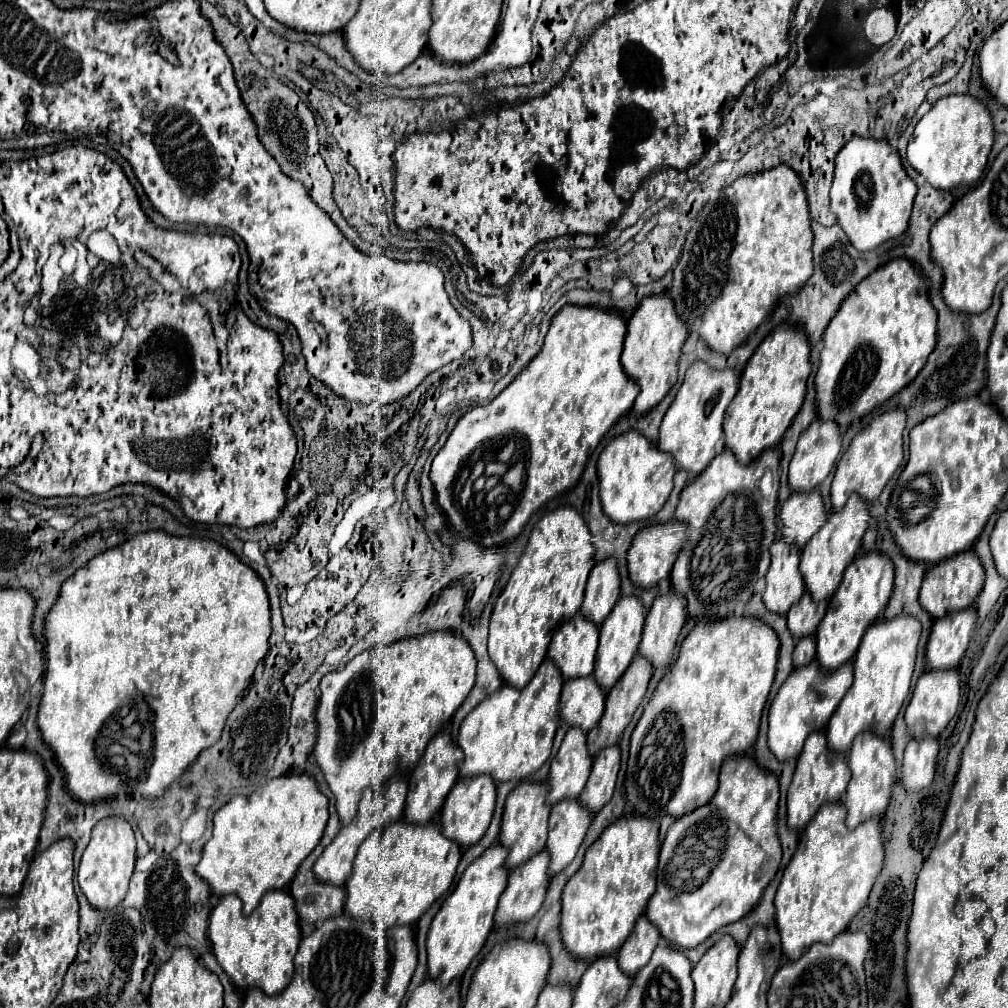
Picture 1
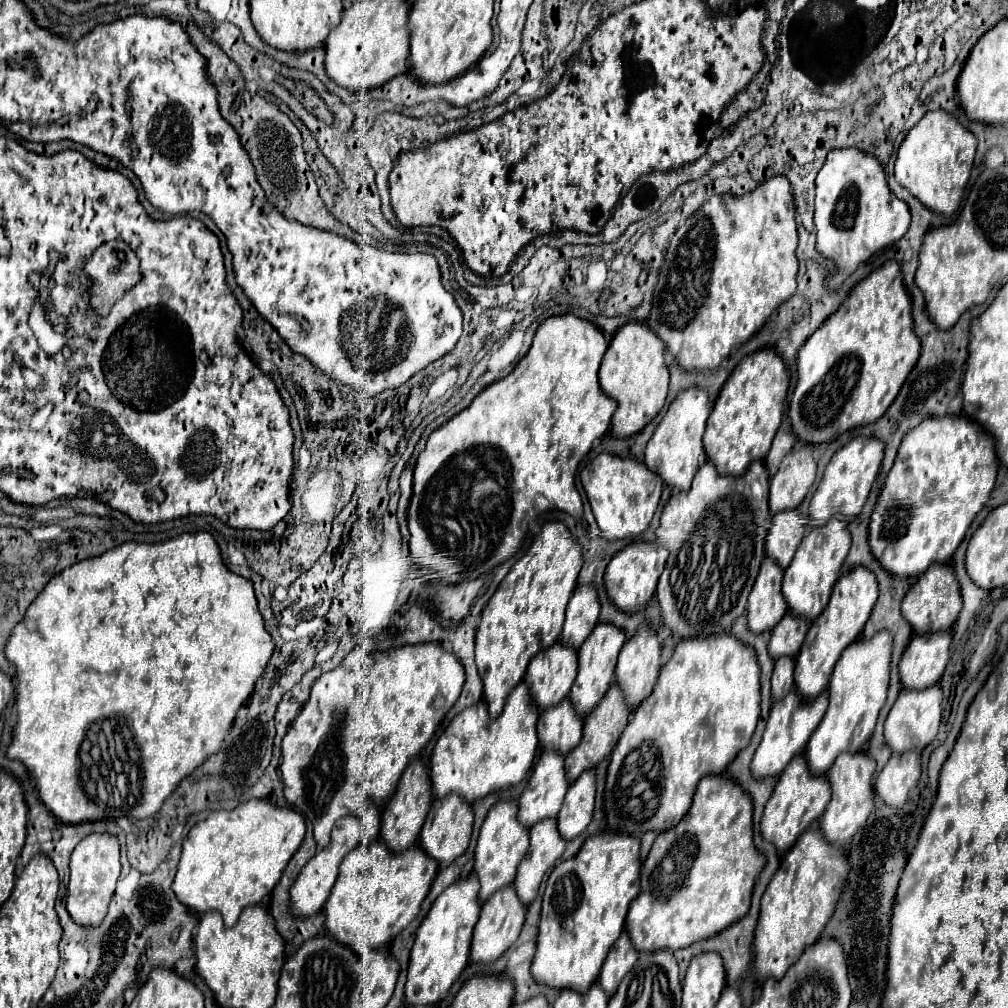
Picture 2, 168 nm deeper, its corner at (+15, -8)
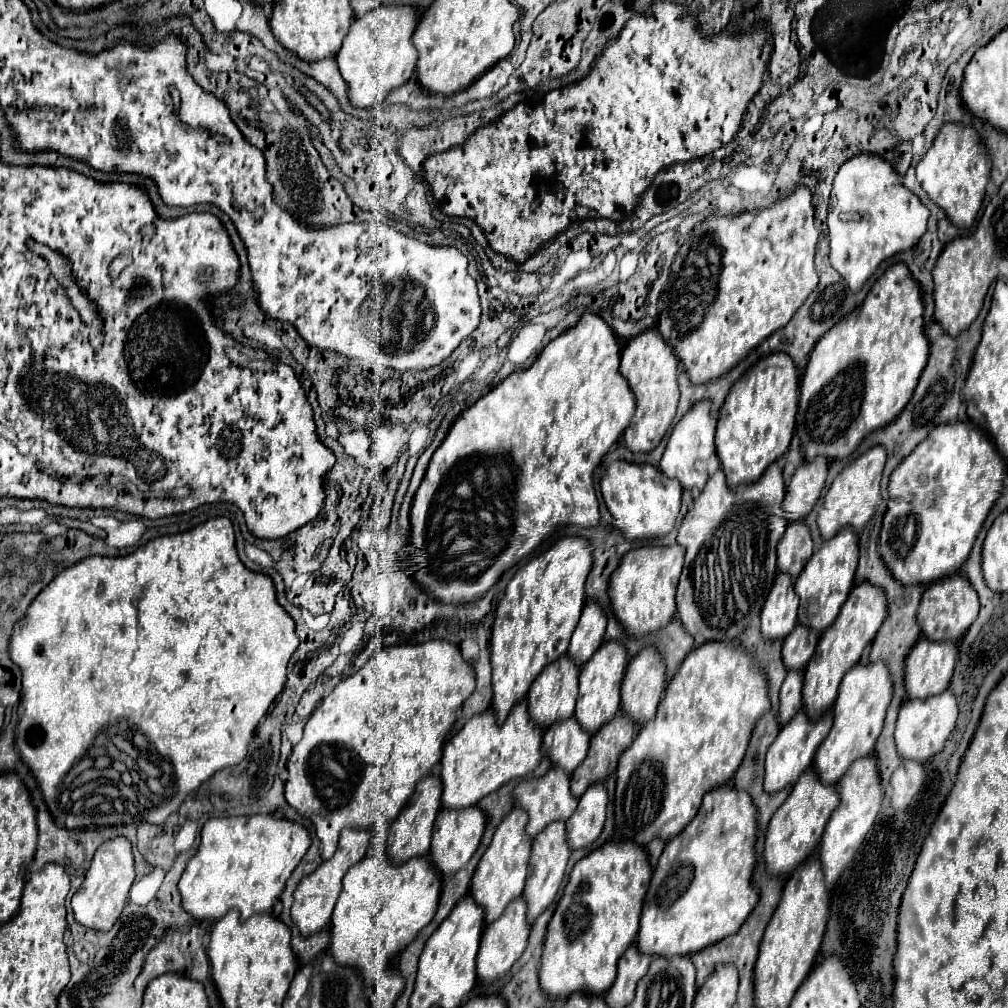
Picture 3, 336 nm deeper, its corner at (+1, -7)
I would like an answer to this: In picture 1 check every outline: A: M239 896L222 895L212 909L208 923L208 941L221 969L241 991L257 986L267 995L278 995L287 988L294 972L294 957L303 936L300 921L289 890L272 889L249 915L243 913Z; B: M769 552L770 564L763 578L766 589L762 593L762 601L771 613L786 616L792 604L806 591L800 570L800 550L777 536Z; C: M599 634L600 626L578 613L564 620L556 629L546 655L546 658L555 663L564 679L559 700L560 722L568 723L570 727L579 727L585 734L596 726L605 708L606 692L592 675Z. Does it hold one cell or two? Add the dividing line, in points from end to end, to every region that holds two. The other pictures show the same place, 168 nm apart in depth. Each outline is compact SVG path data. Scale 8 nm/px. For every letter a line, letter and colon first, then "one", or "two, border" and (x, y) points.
A: one
B: one
C: two, border (591, 674), (577, 677), (564, 680)

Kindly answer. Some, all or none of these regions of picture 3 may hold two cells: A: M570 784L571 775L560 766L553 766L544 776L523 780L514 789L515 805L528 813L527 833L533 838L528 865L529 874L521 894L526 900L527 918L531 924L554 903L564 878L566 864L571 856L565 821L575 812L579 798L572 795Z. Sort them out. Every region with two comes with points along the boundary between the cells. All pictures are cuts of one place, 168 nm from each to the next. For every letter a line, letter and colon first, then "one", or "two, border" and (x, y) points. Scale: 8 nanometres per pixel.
A: two, border (564, 821), (552, 821), (533, 838)

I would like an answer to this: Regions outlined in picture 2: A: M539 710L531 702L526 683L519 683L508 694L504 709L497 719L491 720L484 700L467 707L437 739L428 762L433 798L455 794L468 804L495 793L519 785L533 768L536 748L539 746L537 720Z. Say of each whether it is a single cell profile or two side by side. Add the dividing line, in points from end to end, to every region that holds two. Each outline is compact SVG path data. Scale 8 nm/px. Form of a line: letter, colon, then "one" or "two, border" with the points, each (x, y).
A: one

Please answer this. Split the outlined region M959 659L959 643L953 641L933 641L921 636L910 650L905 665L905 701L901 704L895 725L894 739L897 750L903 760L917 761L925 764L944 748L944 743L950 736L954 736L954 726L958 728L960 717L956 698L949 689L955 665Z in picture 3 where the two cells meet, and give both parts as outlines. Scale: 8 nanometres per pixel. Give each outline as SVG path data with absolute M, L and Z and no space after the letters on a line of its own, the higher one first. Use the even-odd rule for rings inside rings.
M921 636L910 650L905 665L906 700L924 699L949 689L955 665L959 659L959 643L953 641L933 641Z
M946 689L941 694L924 699L905 700L901 705L894 732L897 750L903 760L925 764L943 750L950 736L954 736L954 726L958 728L960 713L956 698L951 689Z

